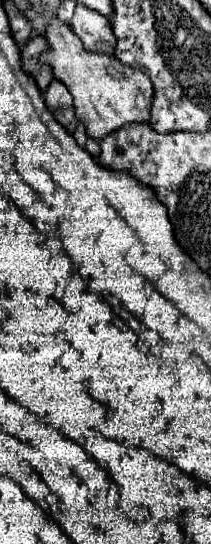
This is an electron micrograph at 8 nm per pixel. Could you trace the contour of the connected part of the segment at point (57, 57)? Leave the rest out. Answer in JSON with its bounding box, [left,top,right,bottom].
[40,18,154,140]

